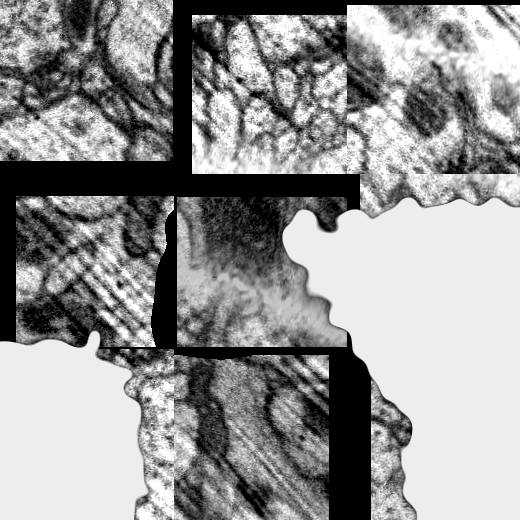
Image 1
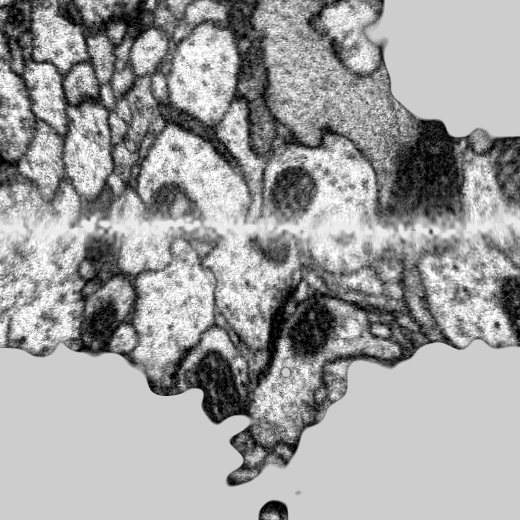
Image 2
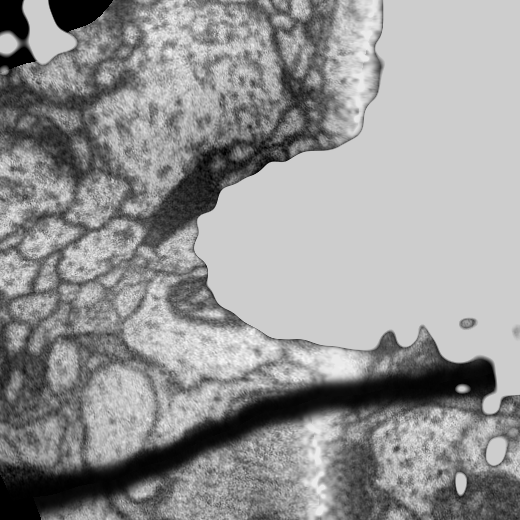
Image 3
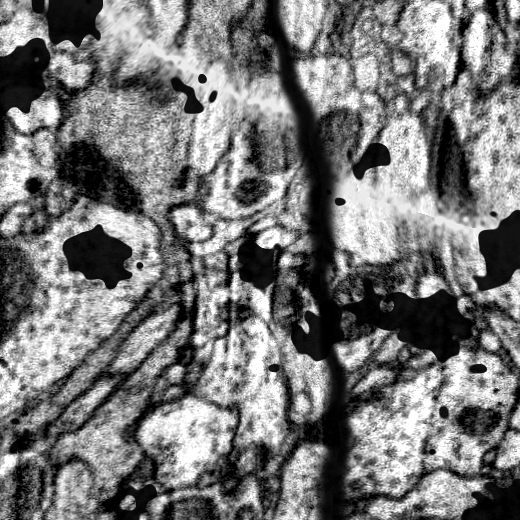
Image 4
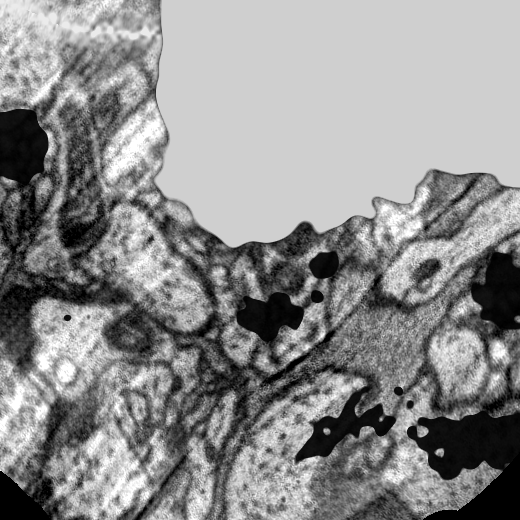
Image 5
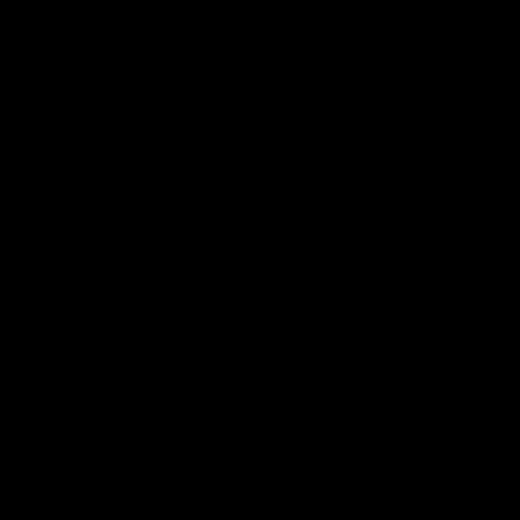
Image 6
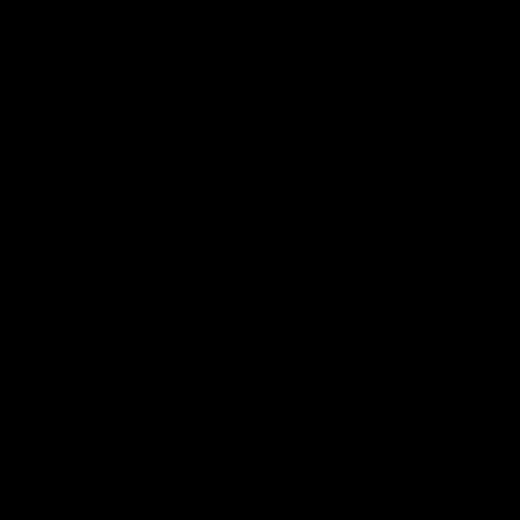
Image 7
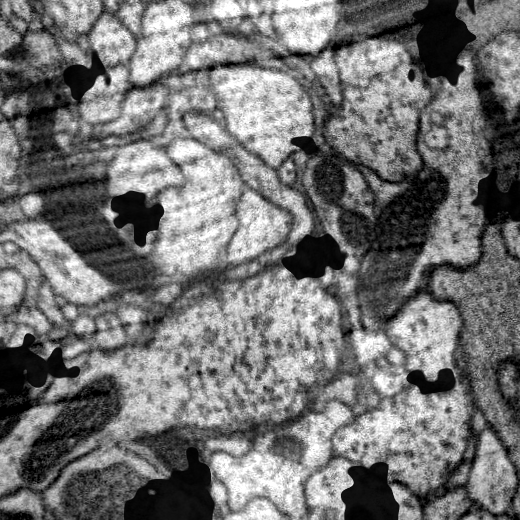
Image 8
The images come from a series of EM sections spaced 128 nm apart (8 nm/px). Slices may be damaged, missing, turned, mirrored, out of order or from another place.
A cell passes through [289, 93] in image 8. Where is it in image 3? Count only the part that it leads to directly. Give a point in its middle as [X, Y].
[153, 321]

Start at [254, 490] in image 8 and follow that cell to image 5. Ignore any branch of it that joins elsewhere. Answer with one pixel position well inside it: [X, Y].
[89, 334]

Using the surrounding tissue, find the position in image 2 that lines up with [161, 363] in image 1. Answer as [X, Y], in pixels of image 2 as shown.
[337, 335]

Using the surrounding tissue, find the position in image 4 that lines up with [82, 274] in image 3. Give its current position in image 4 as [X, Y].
[413, 26]

